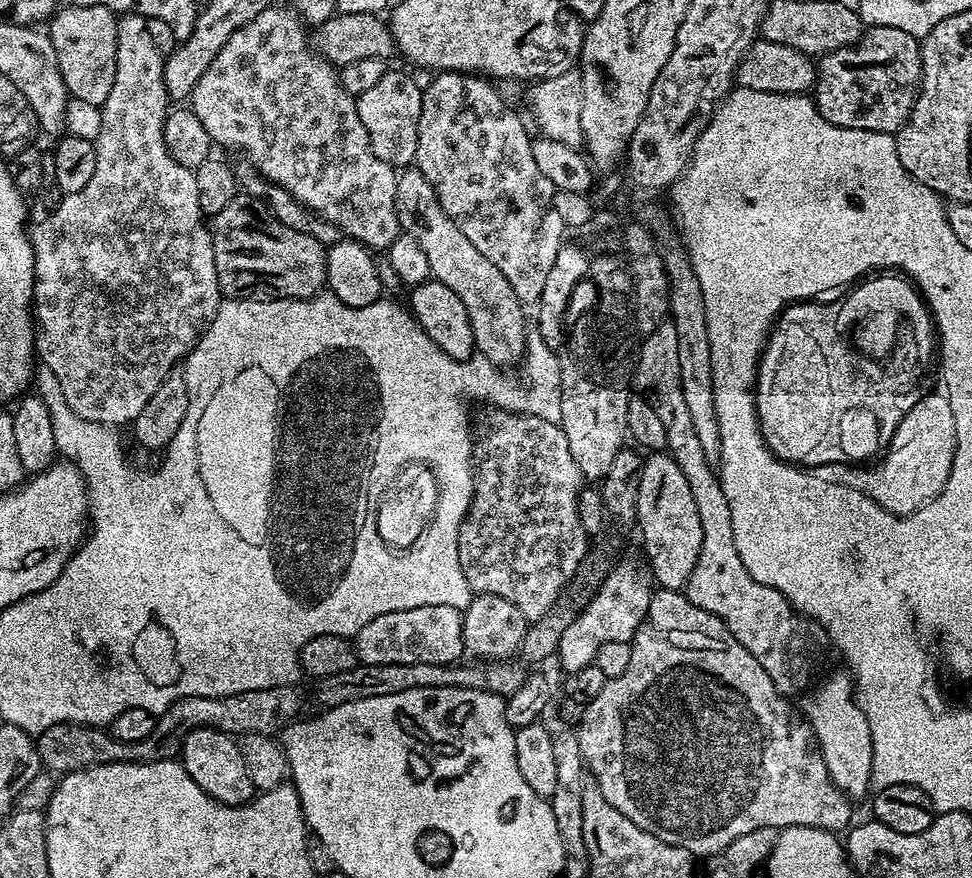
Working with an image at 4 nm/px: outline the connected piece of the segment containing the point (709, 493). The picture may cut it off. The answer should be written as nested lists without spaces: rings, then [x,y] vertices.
[[[671,322],[660,324],[658,330],[643,337],[636,358],[634,384],[641,388],[637,389],[658,413],[658,419],[666,430],[666,451],[678,466],[682,466],[682,474],[698,505],[698,518],[702,518],[702,550],[686,585],[688,600],[694,602],[694,606],[702,606],[702,610],[714,614],[726,625],[730,634],[734,634],[734,638],[738,638],[738,642],[758,658],[758,666],[770,674],[770,682],[774,682],[781,694],[789,698],[799,697],[813,683],[812,675],[823,662],[824,651],[829,651],[829,638],[817,620],[801,616],[785,596],[778,594],[778,590],[754,582],[746,566],[742,566],[742,558],[738,558],[738,549],[734,546],[730,502],[726,502],[720,477],[698,443],[698,433],[690,419],[686,398],[682,398],[678,334]]]

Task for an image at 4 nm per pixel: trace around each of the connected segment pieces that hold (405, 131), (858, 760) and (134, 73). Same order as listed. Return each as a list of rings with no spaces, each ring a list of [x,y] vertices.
[[[385,71],[378,83],[366,94],[356,97],[356,113],[362,118],[362,126],[366,126],[366,134],[370,138],[370,146],[382,162],[391,168],[403,170],[415,161],[418,150],[418,118],[422,114],[423,91],[420,91],[407,71]]]
[[[841,670],[818,684],[803,697],[805,700],[804,704],[802,703],[802,711],[808,725],[814,730],[816,741],[820,744],[826,770],[845,796],[857,798],[856,796],[866,795],[867,797],[868,788],[873,787],[874,746],[870,734],[870,722],[866,722],[866,714],[862,712],[860,703],[856,700],[854,681],[847,671]]]
[[[124,14],[117,19],[116,33],[118,34],[118,46],[116,47],[116,69],[114,70],[114,86],[110,86],[110,94],[106,97],[106,102],[102,105],[100,113],[102,114],[102,130],[98,133],[98,138],[94,141],[96,147],[97,158],[95,159],[94,176],[87,182],[86,186],[78,193],[70,193],[61,195],[54,211],[48,215],[46,222],[35,225],[31,229],[32,249],[34,250],[34,290],[32,291],[32,303],[34,305],[34,323],[38,329],[36,333],[36,351],[40,364],[50,366],[50,370],[54,370],[54,378],[58,378],[58,382],[62,385],[62,394],[66,398],[66,402],[70,405],[70,410],[74,410],[74,414],[78,414],[78,418],[86,418],[90,422],[102,422],[103,424],[111,424],[113,426],[121,426],[120,424],[131,425],[138,418],[138,414],[142,414],[142,406],[146,406],[146,402],[150,402],[150,398],[154,398],[154,390],[158,390],[158,386],[162,386],[162,382],[187,357],[192,350],[192,345],[199,340],[200,335],[204,333],[204,329],[214,318],[214,314],[220,308],[222,293],[218,286],[218,274],[214,266],[214,250],[212,249],[212,233],[209,225],[206,223],[204,211],[198,206],[198,182],[196,181],[196,173],[193,169],[182,166],[178,162],[174,162],[174,158],[170,154],[170,150],[166,150],[166,142],[164,141],[164,123],[170,111],[170,101],[168,91],[164,82],[164,62],[165,57],[161,56],[159,50],[155,48],[154,42],[150,38],[150,26],[147,19],[139,14]]]

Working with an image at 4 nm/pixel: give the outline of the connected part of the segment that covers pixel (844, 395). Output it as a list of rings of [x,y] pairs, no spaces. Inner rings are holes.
[[[797,303],[789,304],[772,326],[768,333],[768,341],[764,343],[764,350],[760,354],[760,367],[756,370],[756,416],[760,419],[760,433],[766,447],[774,453],[777,460],[783,460],[785,464],[803,466],[808,470],[816,470],[819,464],[852,464],[855,460],[871,461],[876,451],[879,453],[884,445],[884,428],[880,424],[888,424],[892,416],[872,416],[860,400],[856,400],[856,392],[852,392],[852,372],[844,368],[844,348],[836,348],[836,312],[832,308],[800,308]]]

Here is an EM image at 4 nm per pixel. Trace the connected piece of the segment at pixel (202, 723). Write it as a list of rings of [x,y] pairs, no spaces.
[[[299,687],[291,688],[267,688],[266,690],[250,690],[233,696],[185,696],[159,713],[156,728],[142,742],[122,742],[112,736],[111,731],[91,724],[55,724],[39,733],[35,737],[36,749],[40,755],[40,763],[47,771],[53,774],[63,774],[82,770],[90,766],[102,766],[103,764],[117,764],[118,762],[143,762],[146,760],[170,760],[179,757],[186,734],[190,734],[199,728],[213,728],[219,732],[225,732],[230,737],[239,738],[246,734],[266,734],[275,737],[283,733],[284,729],[301,715],[300,707],[304,700],[300,697]]]

